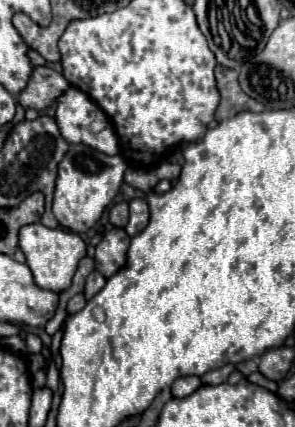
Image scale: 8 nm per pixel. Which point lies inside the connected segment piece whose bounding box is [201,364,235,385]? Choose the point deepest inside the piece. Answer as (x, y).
(217, 376)

